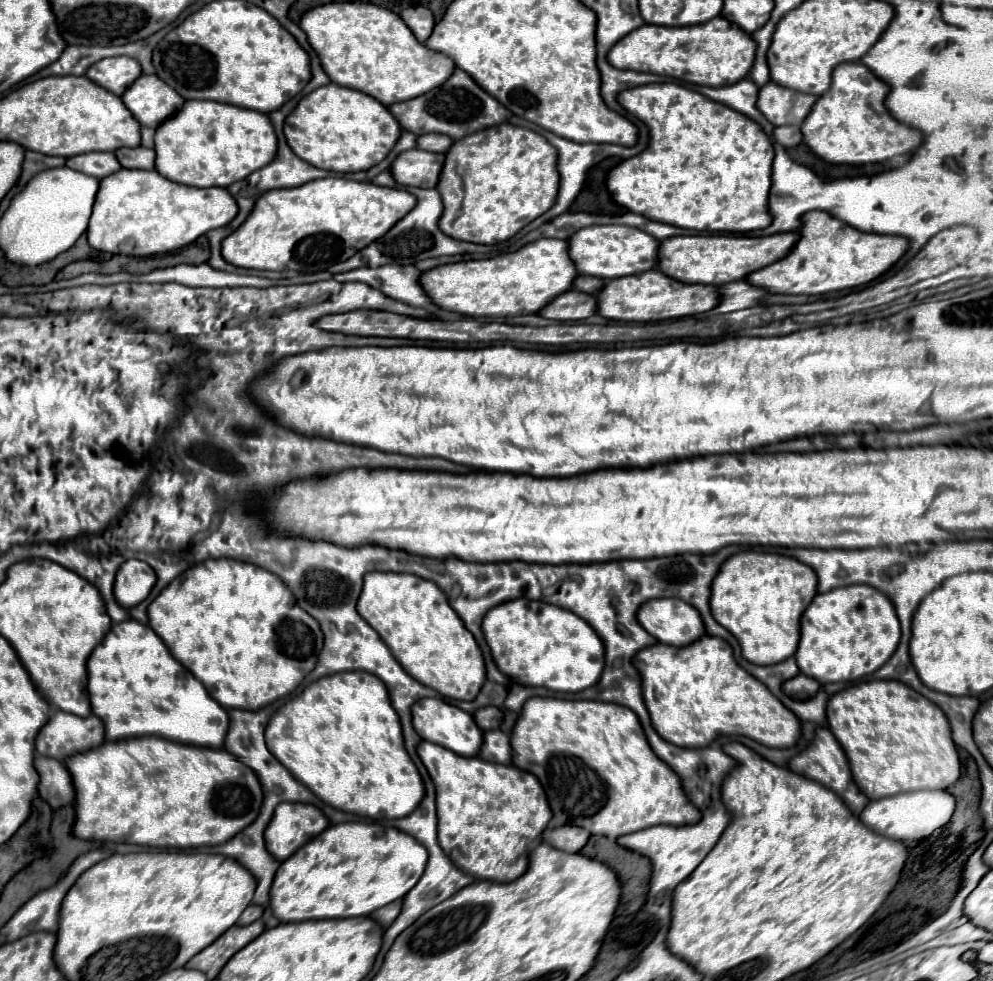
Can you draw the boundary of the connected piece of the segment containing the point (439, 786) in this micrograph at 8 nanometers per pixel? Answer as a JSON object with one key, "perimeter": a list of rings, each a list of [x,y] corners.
{"perimeter":[[[425,740],[417,754],[435,782],[439,846],[453,864],[477,880],[513,882],[523,876],[529,868],[529,844],[545,832],[553,816],[537,776],[517,766],[459,756]]]}

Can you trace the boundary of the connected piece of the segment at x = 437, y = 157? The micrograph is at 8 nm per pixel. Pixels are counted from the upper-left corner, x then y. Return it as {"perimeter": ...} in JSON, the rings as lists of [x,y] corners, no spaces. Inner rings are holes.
{"perimeter":[[[419,148],[403,152],[393,162],[393,176],[401,186],[417,186],[417,188],[435,188],[439,182],[439,174],[445,162],[445,154],[425,152]]]}

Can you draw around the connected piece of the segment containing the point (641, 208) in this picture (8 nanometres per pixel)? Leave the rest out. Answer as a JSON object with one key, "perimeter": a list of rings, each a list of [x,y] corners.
{"perimeter":[[[673,82],[623,90],[619,94],[619,102],[625,110],[649,126],[651,142],[645,152],[611,170],[607,188],[617,204],[657,222],[699,232],[751,232],[763,230],[773,222],[769,214],[769,190],[775,154],[769,136],[761,130],[761,126],[757,126],[757,122],[745,118],[745,114],[737,114],[737,110],[725,104],[717,104],[695,90]]]}

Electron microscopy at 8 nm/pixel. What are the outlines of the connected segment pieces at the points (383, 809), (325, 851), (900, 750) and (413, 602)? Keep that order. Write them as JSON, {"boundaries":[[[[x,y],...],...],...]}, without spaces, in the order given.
{"boundaries":[[[[339,672],[309,684],[271,718],[265,730],[265,742],[271,754],[277,756],[299,782],[333,808],[375,820],[401,818],[411,814],[421,804],[421,798],[425,798],[423,778],[405,750],[401,722],[391,706],[387,686],[375,674]]],[[[343,822],[331,824],[317,838],[307,842],[291,858],[287,858],[271,886],[271,910],[281,922],[321,920],[321,918],[351,918],[369,916],[373,910],[403,898],[421,878],[427,864],[427,850],[413,836],[381,824]]],[[[869,680],[837,692],[827,704],[827,722],[851,762],[851,772],[857,786],[869,800],[911,790],[945,790],[959,778],[959,754],[957,748],[953,748],[945,712],[899,680]]],[[[369,572],[357,602],[357,612],[379,632],[397,662],[415,680],[445,698],[477,698],[487,680],[481,648],[435,582],[403,572]]]]}

